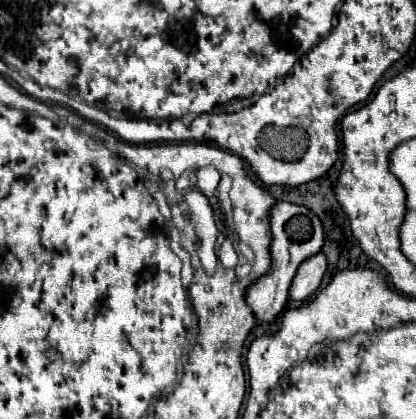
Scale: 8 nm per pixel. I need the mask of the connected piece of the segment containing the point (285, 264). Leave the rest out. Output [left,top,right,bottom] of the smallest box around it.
[248,203,324,323]

